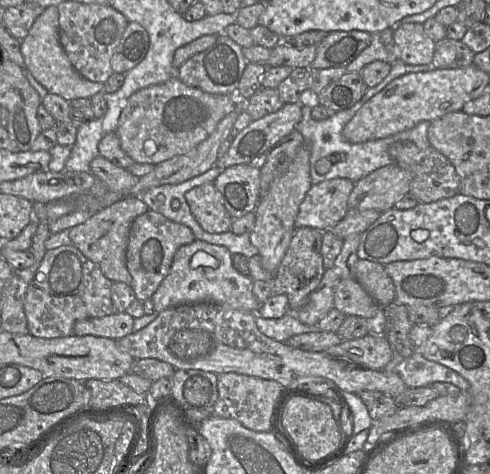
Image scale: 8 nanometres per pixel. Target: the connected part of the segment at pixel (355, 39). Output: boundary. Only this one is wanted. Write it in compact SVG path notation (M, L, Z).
M365 31L328 32L317 44L311 69L346 68L370 42L371 34Z

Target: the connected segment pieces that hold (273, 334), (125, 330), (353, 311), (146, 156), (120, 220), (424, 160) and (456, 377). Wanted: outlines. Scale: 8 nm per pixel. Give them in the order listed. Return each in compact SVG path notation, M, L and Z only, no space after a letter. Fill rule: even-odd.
M288 312L279 319L266 319L258 316L256 313L255 321L261 333L283 343L294 335L320 331L318 325L306 325L296 317L296 314L291 312Z
M118 312L103 317L94 317L75 323L73 335L105 337L119 340L131 333L134 318L126 312Z
M341 278L335 287L334 308L346 316L370 319L384 307L374 301L356 278Z
M178 77L133 93L121 111L116 133L123 151L136 163L157 165L193 150L237 106L236 95L212 94L187 86Z
M126 196L112 205L100 209L83 224L69 229L71 245L76 247L86 258L97 264L108 279L131 286L132 277L126 267L129 232L135 218L148 210L149 207L140 197Z
M401 141L389 148L394 164L411 174L409 193L419 203L431 203L450 198L459 193L459 176L451 162L440 152L428 145L418 147L410 141Z
M418 351L401 361L399 374L407 388L430 386L434 382L448 382L461 391L470 391L469 382L454 370L427 360Z

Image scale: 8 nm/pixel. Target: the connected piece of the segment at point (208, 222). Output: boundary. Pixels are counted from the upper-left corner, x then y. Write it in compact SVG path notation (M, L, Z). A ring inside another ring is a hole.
M213 182L194 187L185 193L191 213L208 233L231 231L233 218L227 211L221 193Z

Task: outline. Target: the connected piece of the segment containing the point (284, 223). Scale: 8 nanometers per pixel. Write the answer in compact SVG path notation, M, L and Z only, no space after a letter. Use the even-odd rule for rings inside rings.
M307 144L298 150L288 170L276 178L263 195L254 211L255 223L250 231L250 241L258 250L261 266L276 273L295 232L295 219L299 207L312 186L310 176L310 149Z

